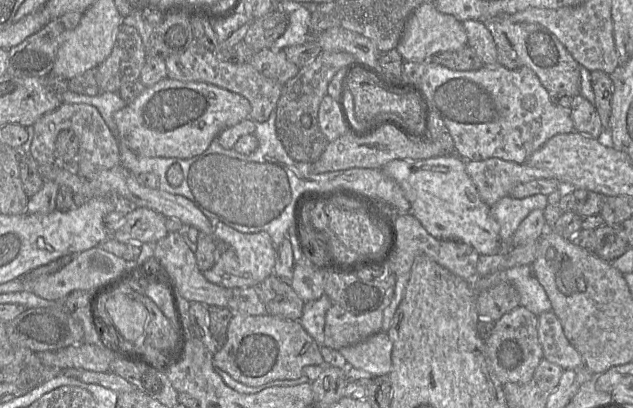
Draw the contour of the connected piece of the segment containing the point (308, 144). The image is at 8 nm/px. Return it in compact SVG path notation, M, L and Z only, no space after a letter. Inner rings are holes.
M321 51L308 65L299 69L298 73L283 86L276 106L275 127L279 140L288 155L297 162L312 164L324 152L327 139L322 134L318 124L318 111L322 99L328 95L328 85L333 77L342 70L343 75L352 65L355 57L347 52ZM308 115L311 125L304 127L302 117Z

